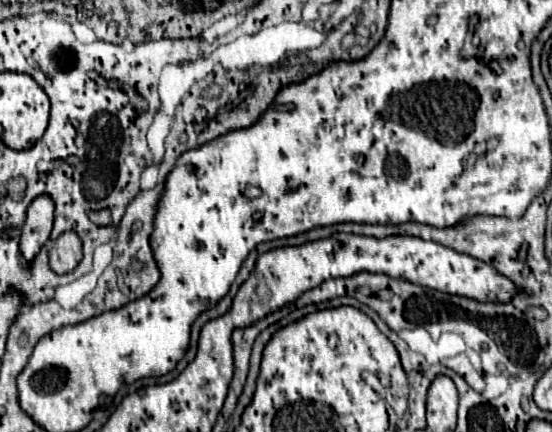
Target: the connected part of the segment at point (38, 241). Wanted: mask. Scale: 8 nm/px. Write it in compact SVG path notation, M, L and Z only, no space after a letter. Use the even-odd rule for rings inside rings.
M37 196L29 210L27 210L27 220L23 224L23 232L21 232L21 240L19 240L19 250L21 256L31 262L41 246L47 242L51 228L53 228L53 200L49 196Z

